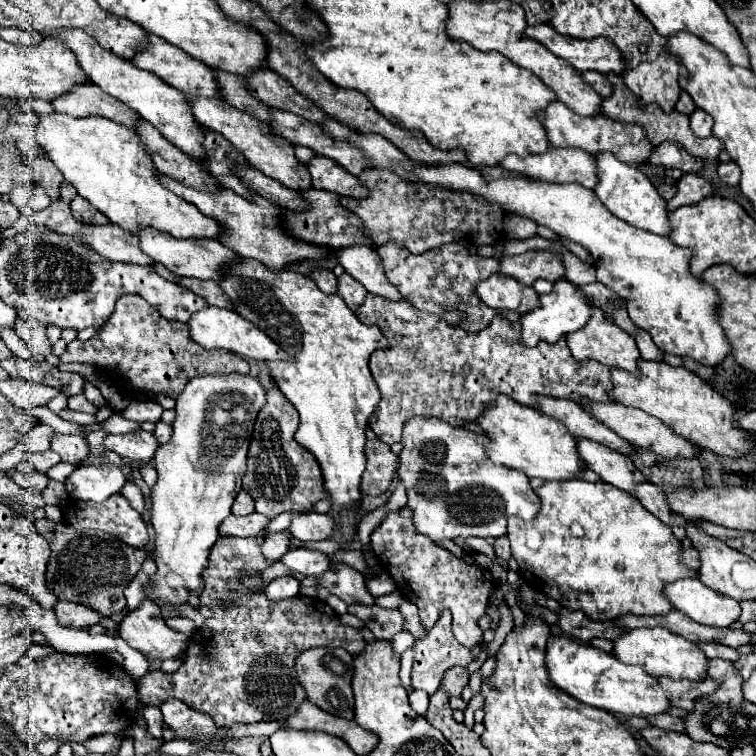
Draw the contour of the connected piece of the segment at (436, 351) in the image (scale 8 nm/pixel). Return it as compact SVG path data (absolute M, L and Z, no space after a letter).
M367 293L363 305L357 309L357 319L365 325L377 325L381 333L389 339L389 345L385 349L375 351L369 359L369 369L381 391L381 401L369 419L369 427L387 445L401 441L403 423L413 415L439 417L449 425L461 427L465 421L475 421L481 409L491 401L495 401L499 393L505 393L513 397L517 403L531 405L531 407L535 405L535 397L533 397L535 393L573 399L573 401L579 401L579 397L581 399L587 397L593 401L611 401L607 395L607 391L611 389L609 367L599 365L599 361L583 361L581 367L581 361L575 361L575 357L571 357L565 337L561 337L557 343L541 341L533 349L523 347L517 343L521 325L511 323L507 317L501 315L495 315L487 329L481 329L479 333L471 333L461 325L447 325L447 321L443 321L443 317L439 315L431 315L427 311L415 309L409 301L407 303L387 301L385 297L375 297Z

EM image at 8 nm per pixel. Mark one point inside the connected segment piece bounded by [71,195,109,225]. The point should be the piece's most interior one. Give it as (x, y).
(82, 211)

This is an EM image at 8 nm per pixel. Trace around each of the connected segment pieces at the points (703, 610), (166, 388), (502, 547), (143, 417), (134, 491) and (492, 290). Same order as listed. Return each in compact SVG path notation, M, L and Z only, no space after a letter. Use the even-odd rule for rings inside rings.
M685 577L667 583L663 595L671 605L691 617L693 621L709 627L729 627L739 619L739 603L713 589L707 589L697 577Z
M123 295L115 311L111 315L111 321L99 329L95 337L81 343L75 339L67 345L65 353L59 357L63 363L75 361L75 363L89 363L97 369L103 369L111 375L127 375L123 377L125 383L133 385L135 389L143 389L153 395L169 395L179 397L183 393L189 379L197 375L215 375L215 373L249 373L249 363L233 355L225 349L203 349L199 347L191 337L187 323L179 321L167 321L159 317L157 309L147 305L141 297L135 295ZM235 357L235 365L233 365ZM135 375L135 379L133 379Z
M501 537L495 541L495 555L501 557L503 561L509 561L511 559L511 551L509 551L509 539L507 537Z
M133 400L127 409L123 409L123 417L142 423L145 421L157 423L161 419L163 407L157 401Z
M127 482L121 489L121 494L127 498L131 503L131 506L140 514L143 514L146 510L144 497L141 494L140 489L131 482Z
M495 273L489 279L481 281L477 285L477 295L485 305L497 311L517 311L519 315L529 313L535 309L535 305L539 305L539 295L533 295L533 287L521 285L513 277L501 273Z

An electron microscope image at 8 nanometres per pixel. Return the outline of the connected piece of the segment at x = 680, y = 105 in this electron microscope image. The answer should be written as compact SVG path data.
M683 91L681 97L679 97L679 101L677 101L677 105L675 105L675 109L681 111L681 113L685 113L685 115L691 115L691 113L695 111L695 103L693 103L691 97Z

